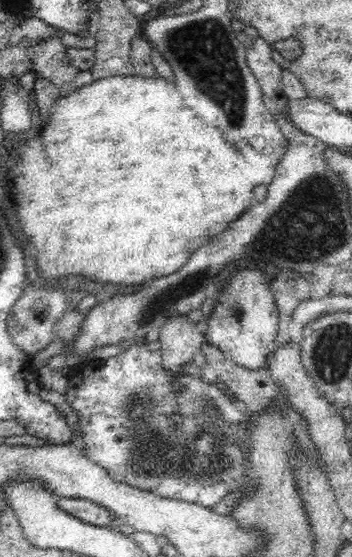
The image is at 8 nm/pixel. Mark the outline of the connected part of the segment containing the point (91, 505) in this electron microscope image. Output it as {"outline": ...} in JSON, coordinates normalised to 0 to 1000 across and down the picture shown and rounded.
{"outline":[[[165,892],[162,908],[168,908],[168,914],[233,937],[304,946],[321,934],[321,923],[270,901],[205,892]]]}

